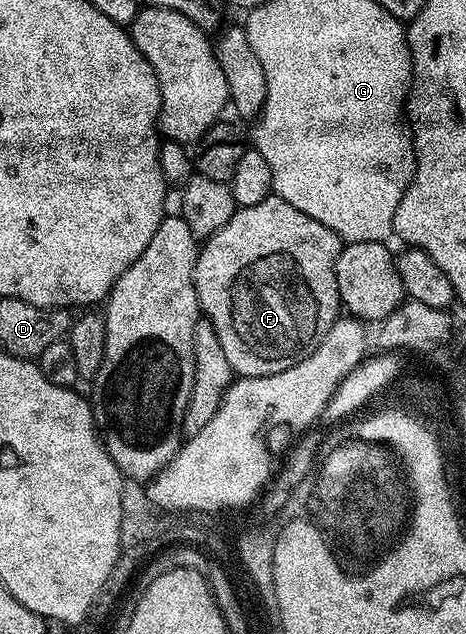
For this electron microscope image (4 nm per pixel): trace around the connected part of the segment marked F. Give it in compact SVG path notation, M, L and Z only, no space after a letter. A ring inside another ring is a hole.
M270 195L267 199L263 199L263 203L255 203L246 209L238 208L232 219L200 246L193 272L197 304L204 320L209 321L211 327L215 327L215 335L219 335L219 343L227 355L227 363L231 363L237 377L262 377L263 375L275 375L279 371L287 371L287 367L299 363L325 338L327 331L331 331L331 327L343 309L335 279L335 263L339 259L342 248L341 236L331 231L331 227L323 227L323 223L311 219L311 215L303 215L303 211L291 207L291 203L287 203L282 197L276 195Z

